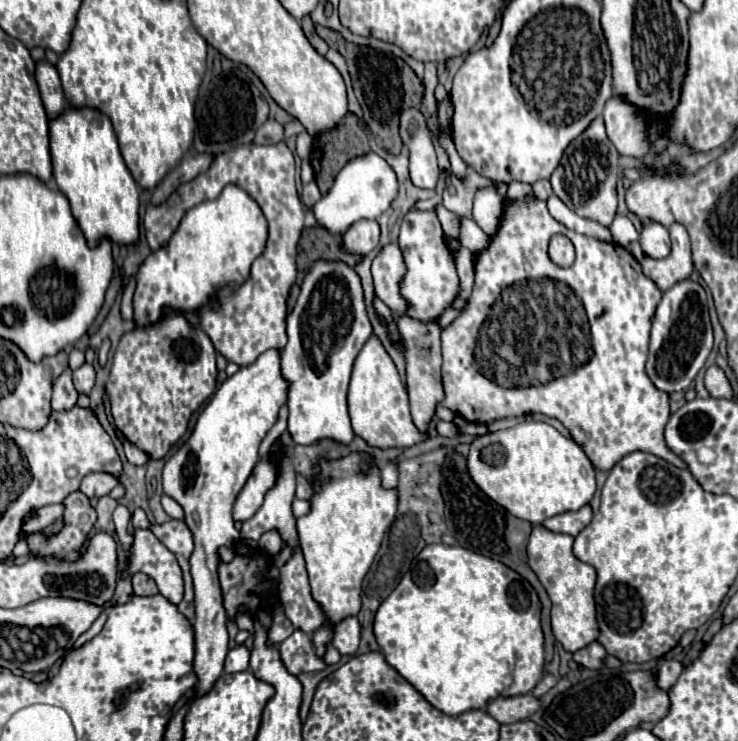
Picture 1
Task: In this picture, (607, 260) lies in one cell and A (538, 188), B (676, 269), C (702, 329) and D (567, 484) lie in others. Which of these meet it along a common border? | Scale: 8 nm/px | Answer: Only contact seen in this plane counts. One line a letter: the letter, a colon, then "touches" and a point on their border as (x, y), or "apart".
A: touches (536, 198)
B: touches (649, 277)
C: touches (646, 362)
D: touches (584, 452)

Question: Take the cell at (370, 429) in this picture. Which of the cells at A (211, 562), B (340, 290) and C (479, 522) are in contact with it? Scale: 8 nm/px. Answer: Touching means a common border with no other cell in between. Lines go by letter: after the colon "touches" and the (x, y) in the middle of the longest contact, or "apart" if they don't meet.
A: apart
B: touches (349, 383)
C: apart

